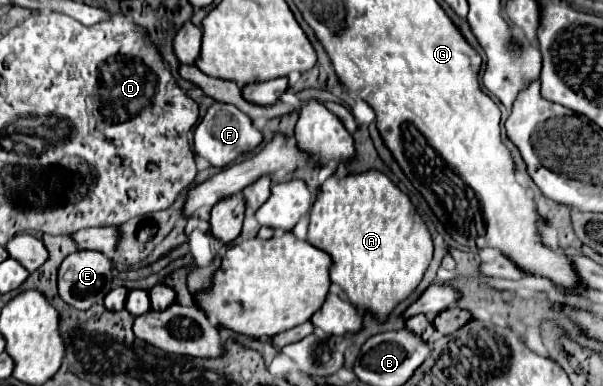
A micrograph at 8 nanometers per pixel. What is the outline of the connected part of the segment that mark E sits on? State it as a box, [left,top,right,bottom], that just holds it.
[59,250,111,310]

